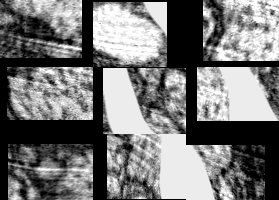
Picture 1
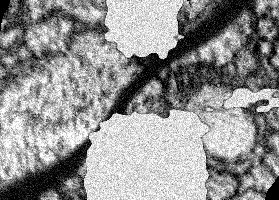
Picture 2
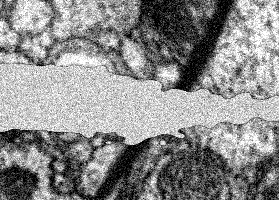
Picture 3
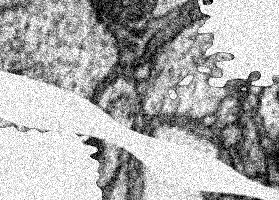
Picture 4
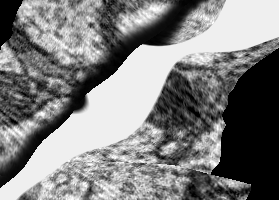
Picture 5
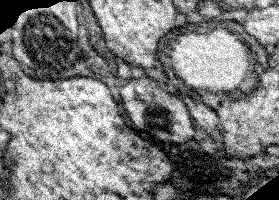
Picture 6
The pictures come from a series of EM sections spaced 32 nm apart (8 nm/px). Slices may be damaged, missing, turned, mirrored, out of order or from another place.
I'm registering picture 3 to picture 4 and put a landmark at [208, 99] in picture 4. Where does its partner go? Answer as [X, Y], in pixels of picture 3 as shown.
[104, 158]

